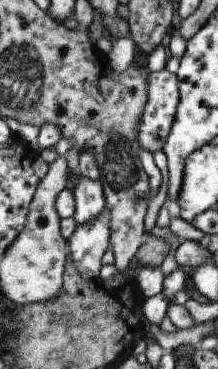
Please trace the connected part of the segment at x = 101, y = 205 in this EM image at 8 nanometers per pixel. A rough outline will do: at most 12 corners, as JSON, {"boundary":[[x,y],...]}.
{"boundary":[[79,173],[73,189],[78,225],[95,221],[107,202],[103,183]]}

